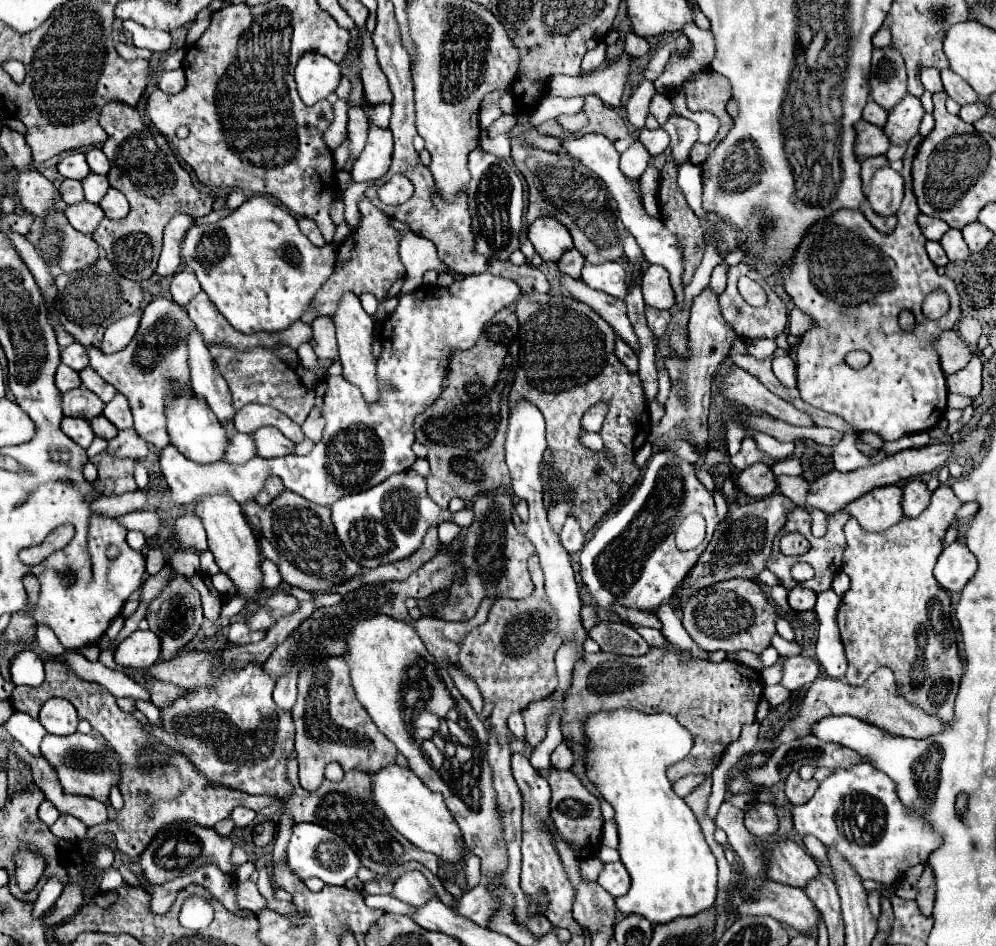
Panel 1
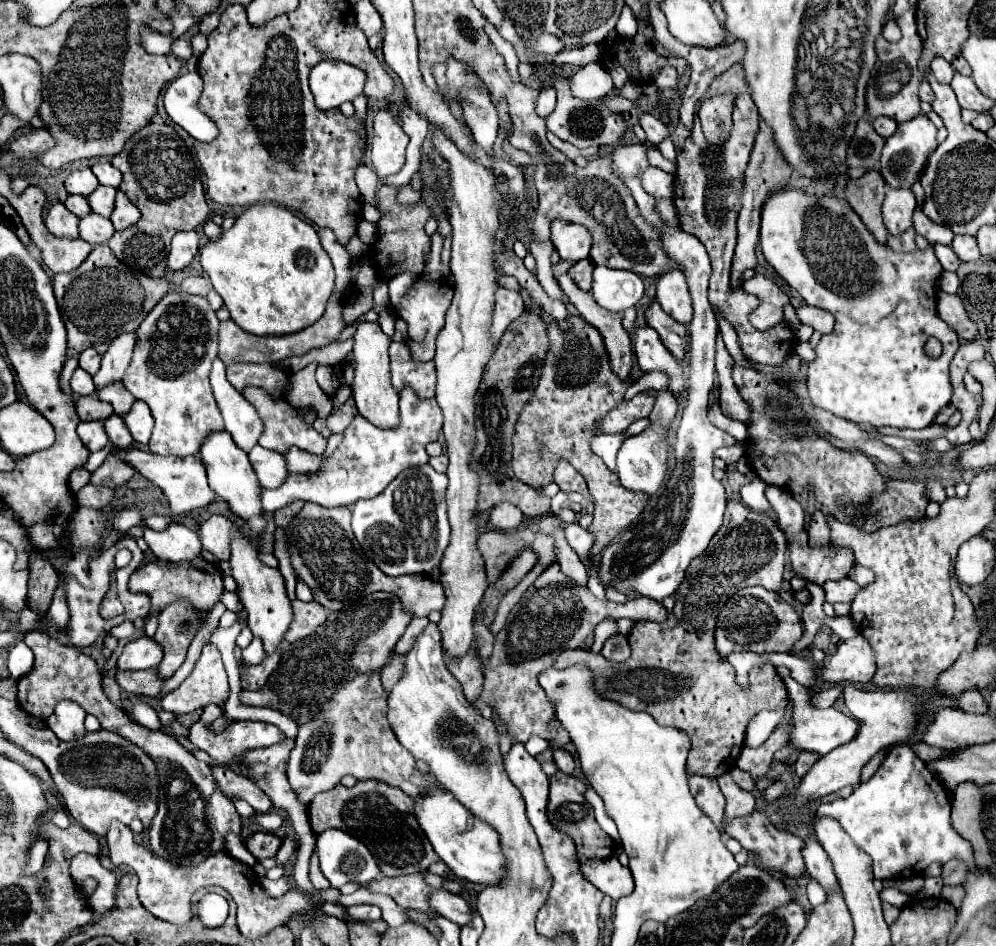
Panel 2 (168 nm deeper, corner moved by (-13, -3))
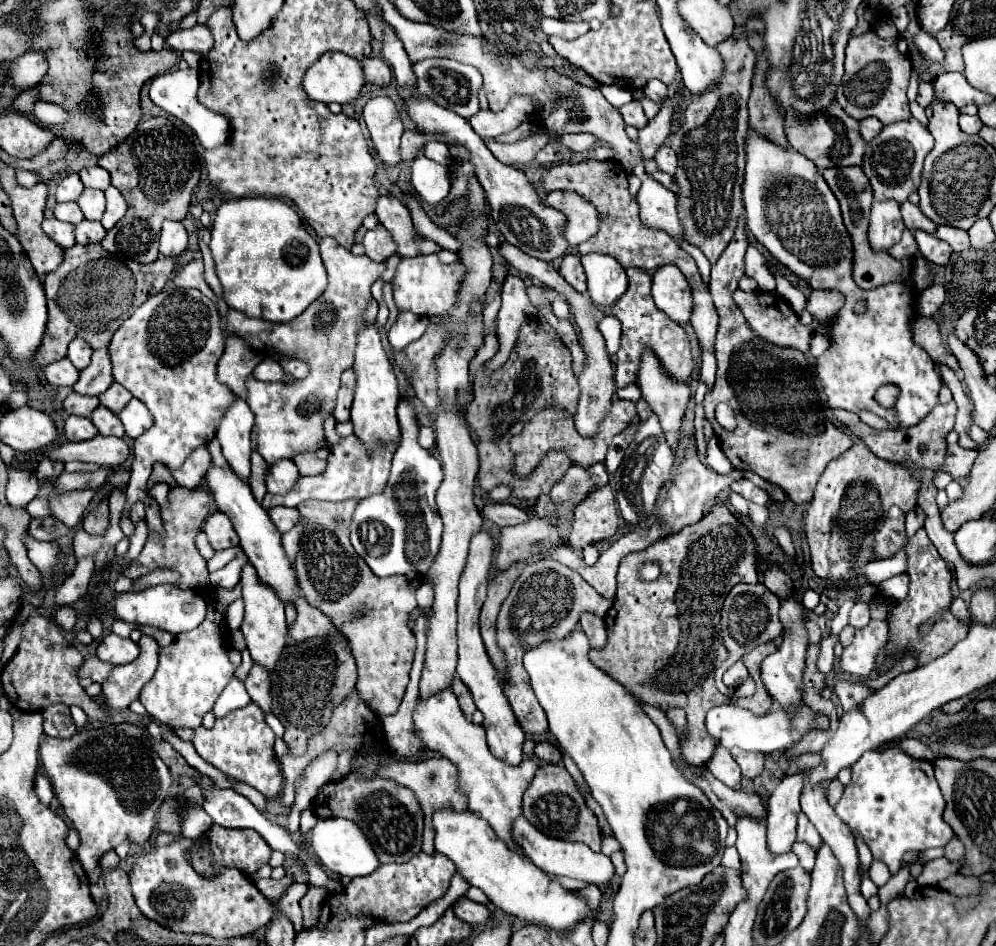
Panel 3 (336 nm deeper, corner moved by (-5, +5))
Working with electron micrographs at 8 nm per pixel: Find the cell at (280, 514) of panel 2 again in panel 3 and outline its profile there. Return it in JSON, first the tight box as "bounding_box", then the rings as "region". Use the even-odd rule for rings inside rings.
{"bounding_box":[268,507,298,533],"region":[[[274,507],[268,513],[280,533],[292,529],[298,523],[298,509],[294,509],[294,507]]]}

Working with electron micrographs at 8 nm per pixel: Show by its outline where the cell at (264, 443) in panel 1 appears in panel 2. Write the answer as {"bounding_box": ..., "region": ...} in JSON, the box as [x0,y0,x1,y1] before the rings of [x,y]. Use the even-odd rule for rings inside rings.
{"bounding_box":[284,447,322,473],"region":[[[292,447],[292,451],[288,451],[288,455],[284,457],[288,461],[290,473],[316,473],[322,465],[322,457],[312,455],[308,451],[300,451],[296,447]]]}

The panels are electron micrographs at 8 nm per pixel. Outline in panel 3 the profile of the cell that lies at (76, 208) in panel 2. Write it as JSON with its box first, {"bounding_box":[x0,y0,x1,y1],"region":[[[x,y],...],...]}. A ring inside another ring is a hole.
{"bounding_box":[54,201,84,225],"region":[[[74,201],[72,203],[58,203],[54,209],[54,217],[58,217],[60,221],[68,221],[72,225],[76,225],[76,223],[80,223],[80,219],[84,219],[78,203],[74,203]]]}

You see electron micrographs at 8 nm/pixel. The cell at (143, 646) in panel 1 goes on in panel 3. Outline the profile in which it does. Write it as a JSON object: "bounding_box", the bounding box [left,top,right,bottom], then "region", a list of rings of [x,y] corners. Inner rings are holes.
{"bounding_box":[98,633,140,665],"region":[[[116,633],[106,635],[98,645],[98,657],[112,665],[132,663],[138,655],[140,655],[140,647],[136,647],[136,643],[132,639],[118,637]]]}

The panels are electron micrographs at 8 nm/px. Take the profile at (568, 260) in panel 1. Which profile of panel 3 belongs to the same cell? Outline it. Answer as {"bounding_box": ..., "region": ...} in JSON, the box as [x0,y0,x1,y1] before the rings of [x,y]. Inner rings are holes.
{"bounding_box":[560,253,586,293],"region":[[[568,253],[562,263],[560,263],[560,275],[578,291],[578,293],[586,293],[586,277],[584,277],[584,269],[580,263],[580,257],[574,253]]]}

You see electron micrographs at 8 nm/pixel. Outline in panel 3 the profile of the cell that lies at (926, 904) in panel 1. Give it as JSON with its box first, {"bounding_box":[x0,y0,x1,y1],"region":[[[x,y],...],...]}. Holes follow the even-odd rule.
{"bounding_box":[944,839,964,861],"region":[[[952,839],[946,847],[944,847],[944,857],[952,859],[952,861],[962,861],[964,859],[964,845],[960,843],[960,839]]]}

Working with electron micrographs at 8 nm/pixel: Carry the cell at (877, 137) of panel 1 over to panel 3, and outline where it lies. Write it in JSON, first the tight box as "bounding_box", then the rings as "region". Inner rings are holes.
{"bounding_box":[786,103,866,167],"region":[[[838,103],[830,105],[822,115],[808,121],[796,121],[794,113],[788,111],[786,115],[786,137],[790,145],[814,161],[818,167],[846,167],[846,165],[860,165],[866,143],[860,139],[860,123],[852,119],[848,113],[842,111]]]}

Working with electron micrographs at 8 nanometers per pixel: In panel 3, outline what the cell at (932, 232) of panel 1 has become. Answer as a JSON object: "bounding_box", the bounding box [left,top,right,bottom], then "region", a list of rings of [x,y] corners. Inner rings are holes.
{"bounding_box":[900,201,936,233],"region":[[[904,201],[900,205],[900,211],[902,211],[902,217],[904,217],[904,223],[908,229],[916,231],[916,229],[922,229],[926,233],[936,233],[936,223],[932,223],[922,211],[918,205],[910,203],[910,201]]]}

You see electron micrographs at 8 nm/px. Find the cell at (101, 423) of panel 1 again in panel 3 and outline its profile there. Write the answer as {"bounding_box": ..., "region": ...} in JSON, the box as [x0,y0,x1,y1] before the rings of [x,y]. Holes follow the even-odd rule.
{"bounding_box":[92,405,124,437],"region":[[[100,405],[94,413],[92,413],[92,423],[96,425],[96,429],[100,431],[100,435],[114,435],[114,437],[124,437],[124,427],[122,421],[108,411],[104,405]]]}

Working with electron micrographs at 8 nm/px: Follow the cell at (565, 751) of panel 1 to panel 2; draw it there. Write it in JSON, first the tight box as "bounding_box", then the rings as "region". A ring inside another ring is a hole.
{"bounding_box":[554,747,574,775],"region":[[[562,747],[554,749],[554,763],[558,765],[560,771],[564,771],[568,775],[574,771],[574,759],[572,759],[572,755],[566,749],[562,749]]]}

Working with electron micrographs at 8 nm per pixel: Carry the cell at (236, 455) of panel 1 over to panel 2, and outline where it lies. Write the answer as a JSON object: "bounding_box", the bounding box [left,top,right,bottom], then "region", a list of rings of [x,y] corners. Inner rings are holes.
{"bounding_box":[248,445,288,489],"region":[[[256,445],[248,457],[264,489],[278,489],[288,479],[288,467],[284,455],[276,455],[276,451],[268,451]]]}

